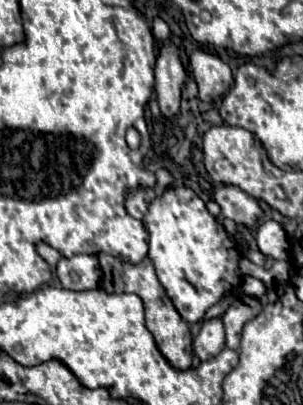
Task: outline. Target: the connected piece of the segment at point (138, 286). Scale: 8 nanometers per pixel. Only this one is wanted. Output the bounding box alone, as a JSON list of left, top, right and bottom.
[99,253,191,369]

